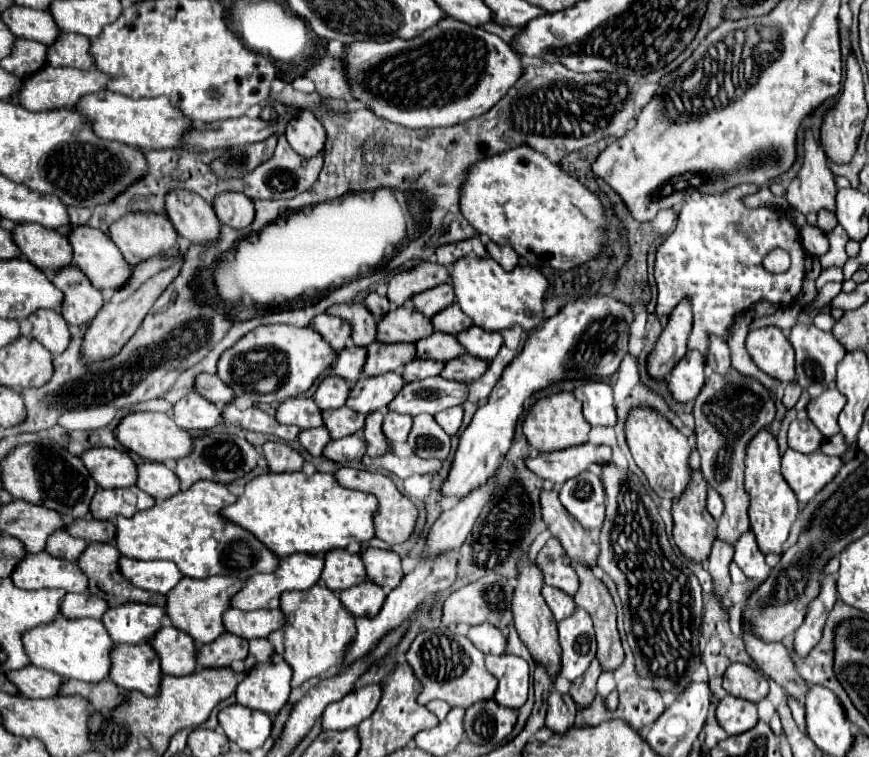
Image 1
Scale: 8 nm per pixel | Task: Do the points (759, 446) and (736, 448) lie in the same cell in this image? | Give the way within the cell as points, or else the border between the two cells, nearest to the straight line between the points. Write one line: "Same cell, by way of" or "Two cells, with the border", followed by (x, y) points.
Two cells, with the border (750, 527), (748, 517), (749, 497), (746, 493), (746, 490), (744, 489), (746, 449), (748, 443), (750, 443), (750, 441), (762, 429), (768, 429)

